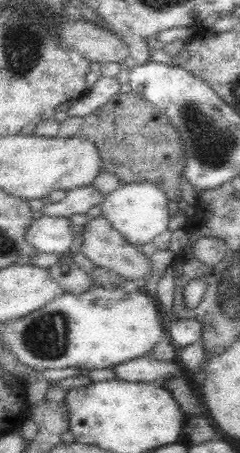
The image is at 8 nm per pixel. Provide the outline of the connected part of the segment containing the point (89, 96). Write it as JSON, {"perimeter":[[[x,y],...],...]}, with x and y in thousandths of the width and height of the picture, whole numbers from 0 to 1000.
{"perimeter":[[[417,166],[392,188],[358,199],[279,243],[288,256],[363,258],[421,234],[433,234],[500,199],[483,170]]]}

